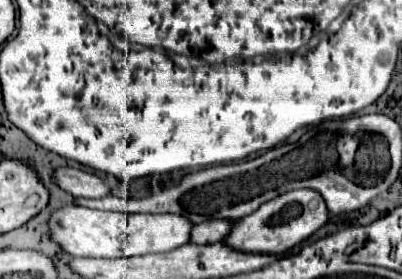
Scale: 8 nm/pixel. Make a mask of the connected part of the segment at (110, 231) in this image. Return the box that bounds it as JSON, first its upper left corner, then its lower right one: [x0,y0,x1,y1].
[50,205,192,257]

